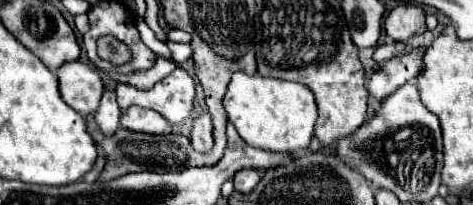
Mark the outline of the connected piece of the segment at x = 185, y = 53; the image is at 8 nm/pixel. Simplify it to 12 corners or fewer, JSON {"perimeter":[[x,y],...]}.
{"perimeter":[[168,42],[172,60],[180,66],[192,58],[190,44]]}

